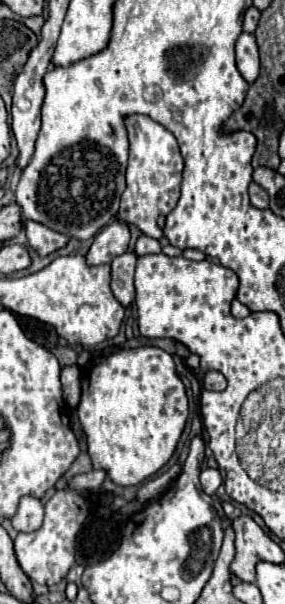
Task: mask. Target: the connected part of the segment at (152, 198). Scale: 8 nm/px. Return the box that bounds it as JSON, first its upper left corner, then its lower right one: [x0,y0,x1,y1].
[118,115,182,239]

